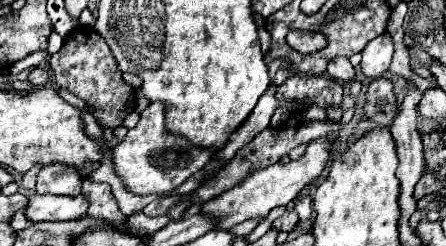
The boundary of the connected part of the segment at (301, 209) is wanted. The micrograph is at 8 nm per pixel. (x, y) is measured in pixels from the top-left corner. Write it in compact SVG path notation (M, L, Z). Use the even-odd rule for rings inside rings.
M298 195L296 201L294 201L294 209L298 211L298 215L300 215L302 221L310 219L310 213L312 213L312 197L310 195Z

